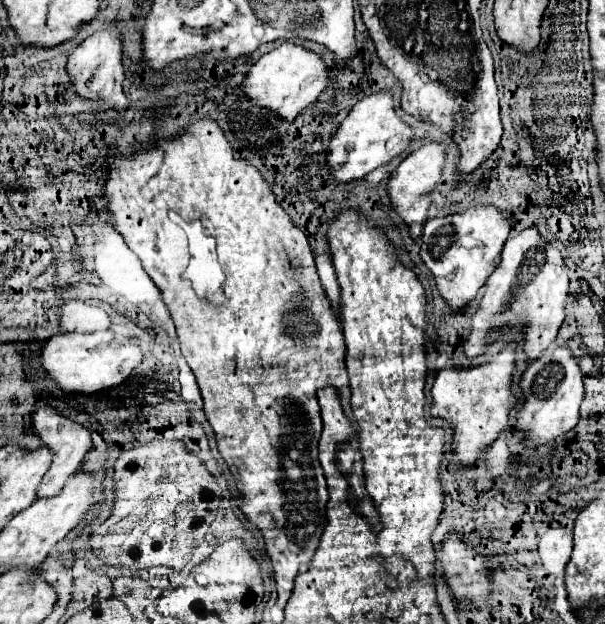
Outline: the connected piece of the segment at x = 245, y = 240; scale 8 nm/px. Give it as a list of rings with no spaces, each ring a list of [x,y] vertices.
[[[209,117],[199,119],[193,125],[189,125],[187,133],[179,135],[177,139],[161,141],[157,147],[153,147],[141,155],[133,155],[131,159],[111,157],[109,161],[111,161],[111,171],[109,171],[105,199],[109,201],[109,209],[113,213],[113,227],[123,235],[129,249],[137,253],[137,257],[143,263],[143,269],[153,279],[153,283],[159,287],[163,301],[171,311],[171,317],[173,317],[173,323],[177,329],[177,337],[179,337],[179,345],[181,345],[181,353],[183,353],[187,365],[191,367],[193,375],[197,377],[197,383],[199,383],[199,389],[203,395],[203,403],[205,403],[205,415],[215,431],[219,453],[235,477],[237,491],[241,497],[239,509],[263,535],[265,551],[267,551],[267,557],[271,559],[271,565],[273,565],[273,577],[275,577],[275,585],[277,585],[275,587],[277,589],[277,605],[283,607],[293,591],[293,579],[299,573],[301,561],[313,559],[317,545],[319,545],[319,539],[321,539],[321,533],[327,525],[327,511],[325,511],[327,485],[325,485],[323,469],[321,469],[319,459],[317,459],[317,445],[319,445],[319,437],[321,437],[321,429],[323,429],[321,411],[319,411],[319,403],[317,403],[317,391],[323,387],[333,387],[339,393],[343,407],[347,407],[347,417],[353,421],[353,413],[351,413],[351,405],[349,405],[349,393],[351,393],[349,391],[349,377],[347,377],[347,369],[345,369],[345,343],[343,343],[343,335],[339,331],[339,323],[331,311],[329,299],[325,297],[325,291],[321,287],[317,267],[315,267],[315,257],[309,249],[305,233],[301,229],[297,229],[291,223],[289,215],[279,207],[279,203],[275,201],[275,195],[271,193],[269,185],[263,181],[261,173],[255,167],[251,167],[249,163],[235,159],[231,155],[231,145],[227,143],[223,131]]]

